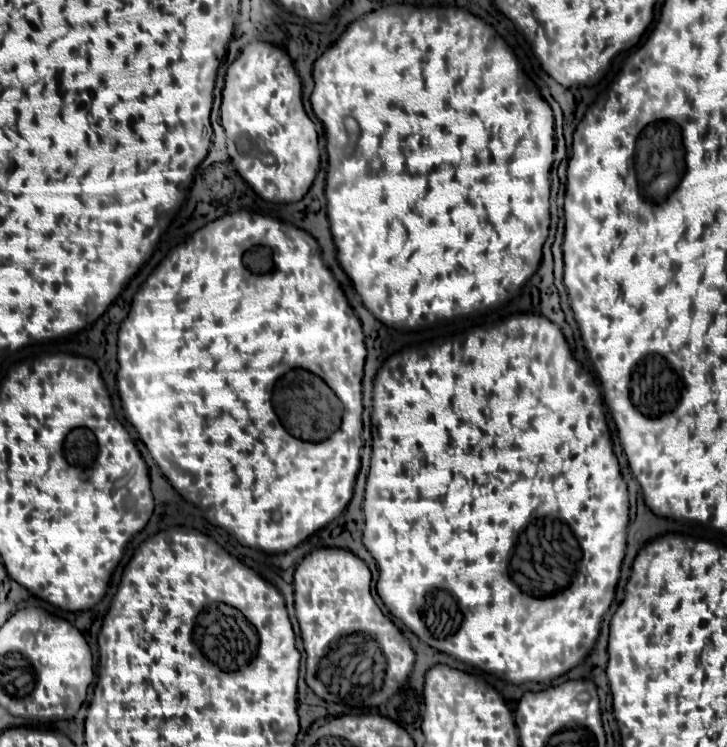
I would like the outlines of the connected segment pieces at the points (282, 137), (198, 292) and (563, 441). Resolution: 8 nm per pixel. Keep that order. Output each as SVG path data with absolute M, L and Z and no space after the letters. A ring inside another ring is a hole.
M252 42L248 44L242 54L230 64L226 74L226 86L222 92L222 108L220 118L226 130L226 146L232 158L234 168L246 180L246 184L268 202L298 202L310 190L318 164L320 164L320 150L318 150L318 134L314 122L308 118L302 106L302 84L290 62L290 56L270 44L270 42ZM260 152L270 152L276 156L274 166L266 166L260 160Z
M240 210L228 216L222 216L204 228L190 235L184 242L175 246L164 256L164 260L158 264L158 268L148 276L148 280L142 284L142 288L134 294L130 312L126 320L120 326L118 332L118 392L122 400L124 414L128 422L136 428L140 440L146 444L148 452L152 454L154 462L162 470L162 474L170 480L172 488L186 498L188 502L196 504L206 520L214 526L224 528L226 532L234 534L236 540L242 546L258 548L268 554L276 552L288 552L296 548L300 542L304 542L308 536L312 536L316 530L324 528L328 522L338 518L342 510L348 506L352 492L354 492L354 482L356 474L360 470L360 450L362 450L362 376L364 376L364 358L367 351L364 346L364 332L362 324L352 306L348 304L340 284L332 276L332 272L324 266L322 256L320 256L320 246L310 234L304 230L248 210ZM256 245L272 248L274 254L274 270L268 274L250 274L250 270L242 263L242 255ZM294 368L304 368L316 376L320 376L332 390L334 394L342 400L344 413L340 428L324 442L302 442L294 436L290 436L284 426L280 424L274 408L272 408L272 386L274 382L286 374L288 370Z
M516 314L512 318L508 318L506 322L502 322L496 328L488 328L488 330L476 330L472 334L468 334L466 340L456 340L456 342L444 342L438 346L426 346L420 350L408 350L404 354L394 354L390 356L384 366L378 370L376 380L374 380L374 404L372 404L372 460L370 460L370 474L368 474L368 482L366 482L366 498L364 498L364 534L362 534L362 542L366 546L366 550L372 554L372 558L376 560L378 566L378 582L376 582L376 592L382 598L382 602L386 604L386 608L400 618L424 644L454 656L460 662L472 664L488 674L494 674L506 682L512 684L524 684L524 682L550 682L562 674L566 674L568 670L572 670L574 666L578 666L594 648L598 634L600 634L600 624L604 614L608 612L612 600L614 600L614 590L620 578L620 566L622 566L622 558L626 554L626 528L628 528L628 486L620 474L620 466L618 460L614 456L612 450L612 442L610 442L610 430L606 424L606 416L604 416L604 408L602 408L602 396L600 396L600 388L598 388L598 406L596 406L596 382L594 378L572 358L572 352L564 340L564 334L560 332L560 328L550 322L548 318L540 316L540 314ZM520 570L558 570L558 590L550 596L532 596L528 594L524 588L520 588L520 578L524 578L520 574Z

